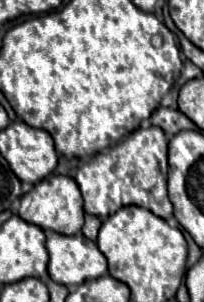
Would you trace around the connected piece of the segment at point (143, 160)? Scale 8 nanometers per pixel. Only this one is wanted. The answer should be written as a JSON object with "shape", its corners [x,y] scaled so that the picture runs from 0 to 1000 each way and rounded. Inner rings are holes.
{"shape":[[[770,417],[662,430],[583,477],[505,497],[446,536],[426,530],[387,556],[368,603],[397,623],[417,702],[475,722],[544,715],[632,675],[721,689],[799,728],[848,715],[848,682],[819,649],[819,457]]]}

